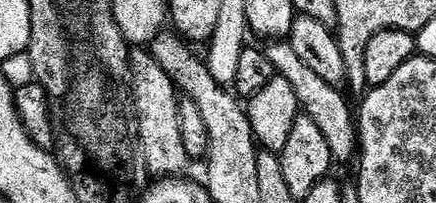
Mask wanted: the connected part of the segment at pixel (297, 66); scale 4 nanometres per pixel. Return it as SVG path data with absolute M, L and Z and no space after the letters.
M273 42L268 47L267 55L273 64L274 73L287 78L287 82L291 82L291 86L297 95L298 105L303 109L304 115L313 120L315 126L319 126L319 130L323 133L323 138L327 138L327 146L334 150L340 150L340 148L356 149L359 144L359 128L355 123L355 112L353 116L348 102L345 101L344 91L341 88L333 88L327 82L323 82L323 78L319 78L319 74L315 74L309 69L301 61L299 54L293 52L293 48L289 43Z

